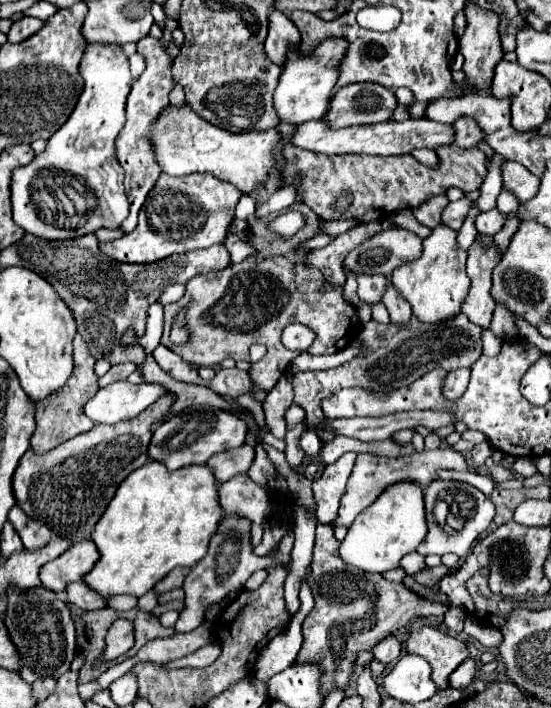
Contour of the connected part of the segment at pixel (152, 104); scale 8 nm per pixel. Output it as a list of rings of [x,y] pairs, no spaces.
[[[144,36],[136,42],[136,52],[146,60],[146,70],[140,74],[140,78],[132,84],[132,90],[128,94],[128,102],[126,102],[126,126],[122,128],[122,132],[116,138],[116,148],[118,148],[118,160],[126,172],[126,196],[130,202],[130,216],[122,222],[122,230],[124,232],[132,232],[136,228],[138,222],[138,210],[141,210],[148,192],[152,190],[152,184],[156,184],[156,178],[160,178],[162,170],[160,164],[156,162],[156,150],[152,150],[152,142],[148,138],[150,126],[154,126],[156,118],[160,118],[160,114],[170,106],[170,92],[174,88],[172,82],[172,62],[174,58],[166,52],[166,44],[160,38],[152,38],[152,36]]]

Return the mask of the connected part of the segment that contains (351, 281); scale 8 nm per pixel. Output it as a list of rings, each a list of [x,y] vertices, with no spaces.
[[[344,270],[346,274],[346,286],[344,286],[344,294],[346,294],[346,300],[350,300],[350,304],[358,304],[360,298],[356,298],[356,276],[352,274],[352,270]]]

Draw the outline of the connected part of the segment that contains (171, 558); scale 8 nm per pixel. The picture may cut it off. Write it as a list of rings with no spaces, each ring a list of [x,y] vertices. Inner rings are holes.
[[[150,460],[140,470],[134,470],[116,490],[108,510],[102,514],[96,530],[92,532],[92,542],[98,544],[100,560],[98,564],[84,576],[84,582],[100,592],[102,596],[116,594],[132,594],[142,596],[154,588],[158,580],[162,580],[176,566],[194,566],[204,558],[208,550],[208,542],[212,534],[218,530],[222,518],[222,506],[218,500],[218,482],[212,474],[210,466],[184,466],[180,470],[170,472],[164,462]]]

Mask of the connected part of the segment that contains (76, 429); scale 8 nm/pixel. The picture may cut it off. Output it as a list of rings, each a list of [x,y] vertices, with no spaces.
[[[76,334],[74,336],[74,370],[72,370],[68,382],[60,390],[56,390],[54,394],[50,394],[48,398],[44,398],[36,404],[36,424],[38,426],[36,426],[36,432],[30,440],[30,446],[36,454],[44,454],[44,452],[56,448],[58,444],[62,444],[62,442],[66,442],[66,440],[70,440],[82,432],[88,432],[94,426],[86,416],[82,416],[82,406],[100,388],[98,376],[94,374],[94,364],[96,364],[96,360],[90,356],[80,334]]]

